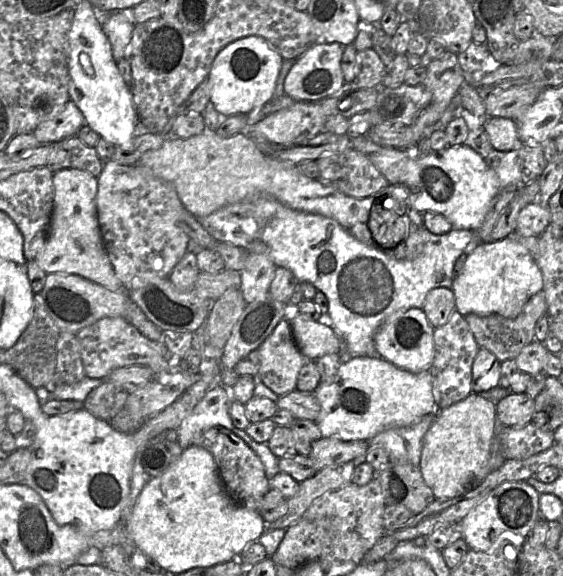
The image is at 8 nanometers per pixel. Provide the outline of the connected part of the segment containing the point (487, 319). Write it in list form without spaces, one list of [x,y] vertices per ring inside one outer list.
[[[545,292],[533,295],[523,307],[522,311],[515,318],[506,318],[500,315],[478,315],[474,313],[464,316],[476,343],[480,348],[487,349],[493,353],[500,362],[515,359],[521,350],[534,341],[534,328],[537,321],[547,315],[547,303]]]

